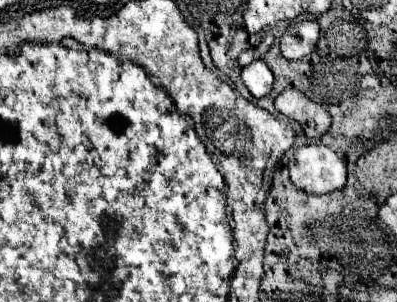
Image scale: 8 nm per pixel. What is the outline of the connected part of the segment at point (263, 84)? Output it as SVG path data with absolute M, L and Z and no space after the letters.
M256 60L250 66L242 68L242 82L254 98L264 98L272 90L272 72L262 60Z

